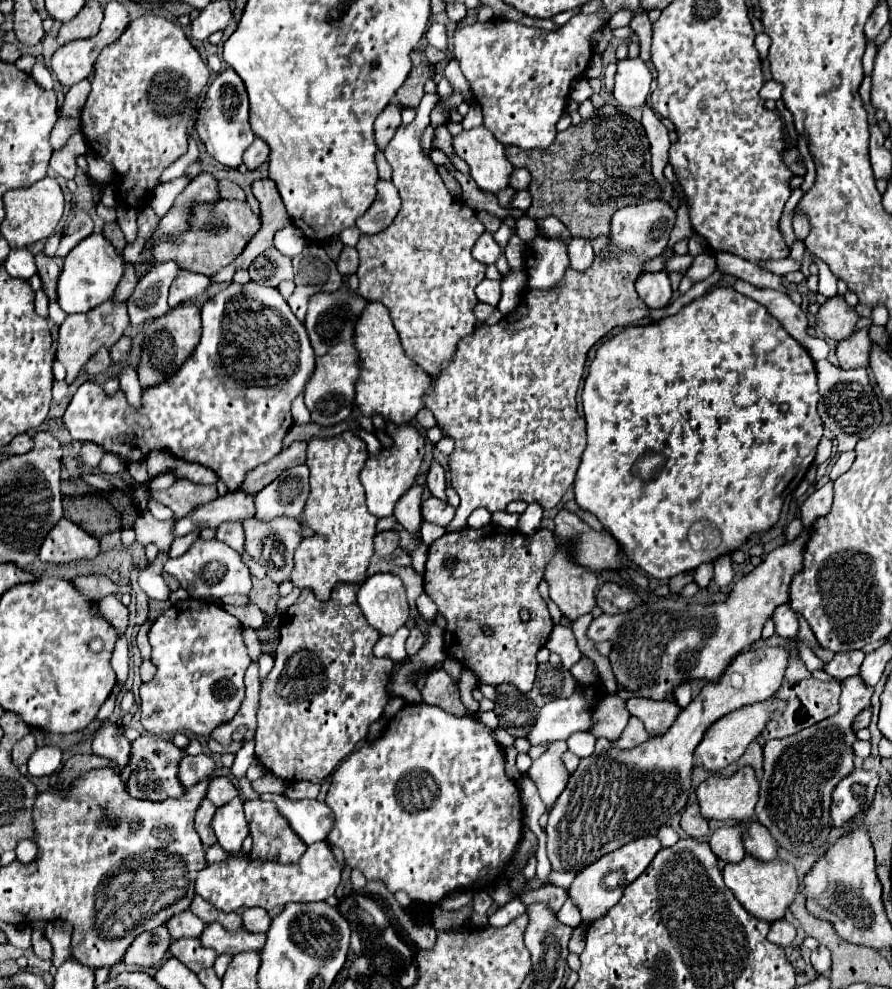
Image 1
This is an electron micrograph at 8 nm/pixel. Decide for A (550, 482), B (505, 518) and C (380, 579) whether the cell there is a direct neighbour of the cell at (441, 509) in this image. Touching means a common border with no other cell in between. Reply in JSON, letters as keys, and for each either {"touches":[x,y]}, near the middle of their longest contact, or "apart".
{"A":{"touches":[452,518]},"B":"apart","C":"apart"}

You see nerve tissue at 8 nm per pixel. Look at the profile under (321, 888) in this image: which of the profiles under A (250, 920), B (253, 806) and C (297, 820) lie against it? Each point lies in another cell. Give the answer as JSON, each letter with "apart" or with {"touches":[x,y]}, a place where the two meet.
{"A":{"touches":[257,906]},"B":{"touches":[276,861]},"C":{"touches":[316,842]}}

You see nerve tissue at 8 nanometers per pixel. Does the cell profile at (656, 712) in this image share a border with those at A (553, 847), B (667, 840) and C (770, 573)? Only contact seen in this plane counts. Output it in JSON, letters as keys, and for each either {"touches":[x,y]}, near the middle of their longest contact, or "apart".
{"A":{"touches":[670,725]},"B":"apart","C":{"touches":[650,698]}}

